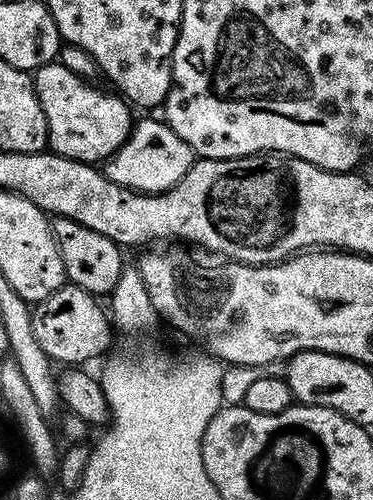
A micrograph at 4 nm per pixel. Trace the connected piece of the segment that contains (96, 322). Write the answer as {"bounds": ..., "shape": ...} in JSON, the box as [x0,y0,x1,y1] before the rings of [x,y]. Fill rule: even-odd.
{"bounds":[31,282,113,366],"shape":[[[67,282],[49,298],[38,301],[34,305],[31,322],[33,334],[41,350],[56,365],[83,366],[86,360],[95,360],[111,344],[113,327],[109,319],[108,309],[92,292]]]}

